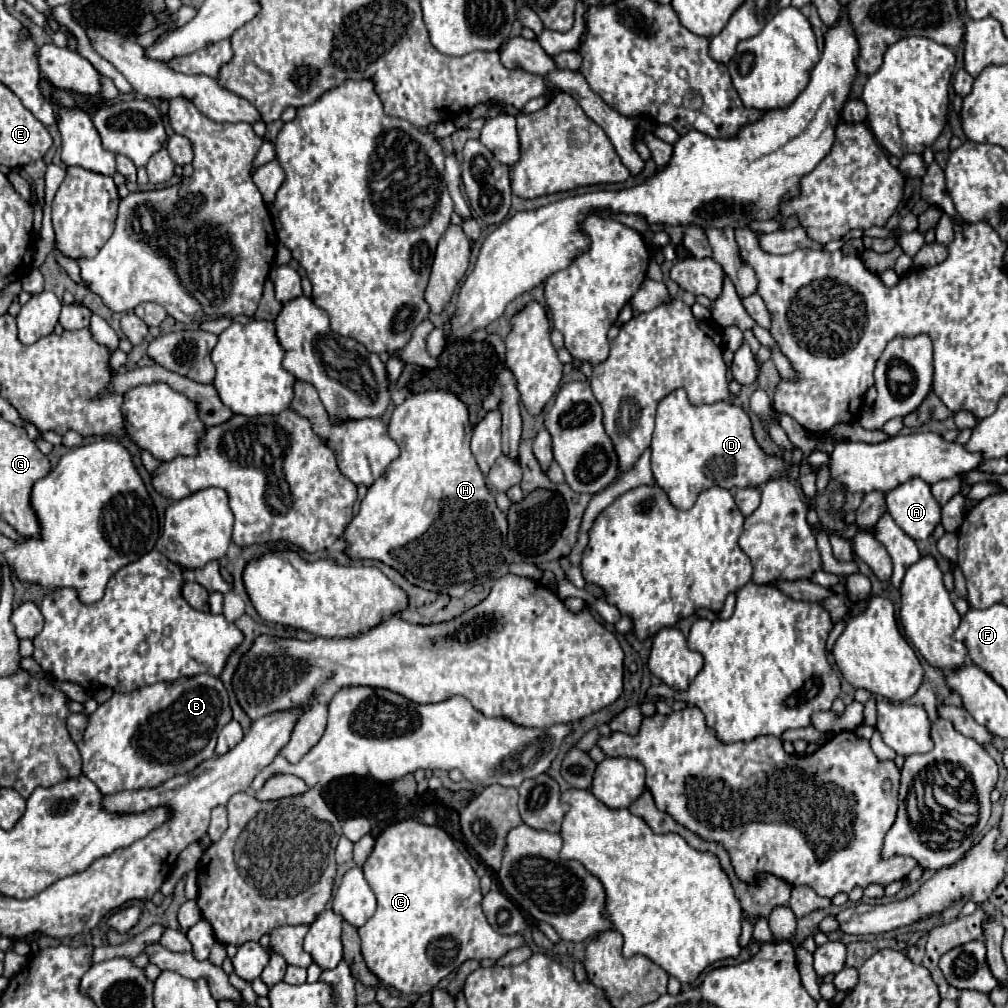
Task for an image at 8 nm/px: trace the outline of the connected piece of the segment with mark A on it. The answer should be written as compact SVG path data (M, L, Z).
M912 478L912 480L900 484L898 488L890 490L886 494L886 506L888 506L888 512L894 518L894 522L914 540L926 540L934 532L936 524L940 522L940 506L934 500L934 496L930 494L930 486L920 478Z

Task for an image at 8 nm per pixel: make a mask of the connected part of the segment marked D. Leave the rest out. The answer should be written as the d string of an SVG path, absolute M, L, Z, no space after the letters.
M682 388L660 400L650 446L654 480L668 494L668 500L680 510L692 508L698 494L712 486L726 490L760 488L774 478L788 476L792 468L790 460L766 454L758 446L752 422L740 406L732 402L692 406Z

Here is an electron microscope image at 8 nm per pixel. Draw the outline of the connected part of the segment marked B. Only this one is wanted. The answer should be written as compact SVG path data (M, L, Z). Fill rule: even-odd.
M210 674L178 678L174 682L158 682L128 694L114 694L90 714L82 742L76 744L82 756L82 774L88 776L102 794L154 788L178 774L194 770L200 762L214 758L216 736L230 720L232 712L228 706L226 688L220 678Z

